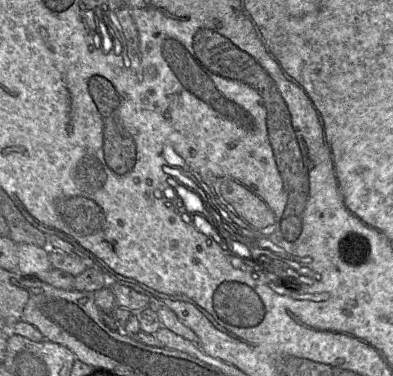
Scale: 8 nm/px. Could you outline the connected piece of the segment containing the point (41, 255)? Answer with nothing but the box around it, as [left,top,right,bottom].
[17,244,52,282]

